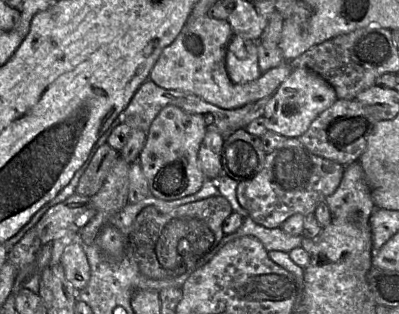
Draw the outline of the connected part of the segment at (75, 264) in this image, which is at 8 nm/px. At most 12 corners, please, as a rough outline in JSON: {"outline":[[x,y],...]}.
{"outline":[[81,243],[67,246],[60,263],[79,292],[91,276]]}

